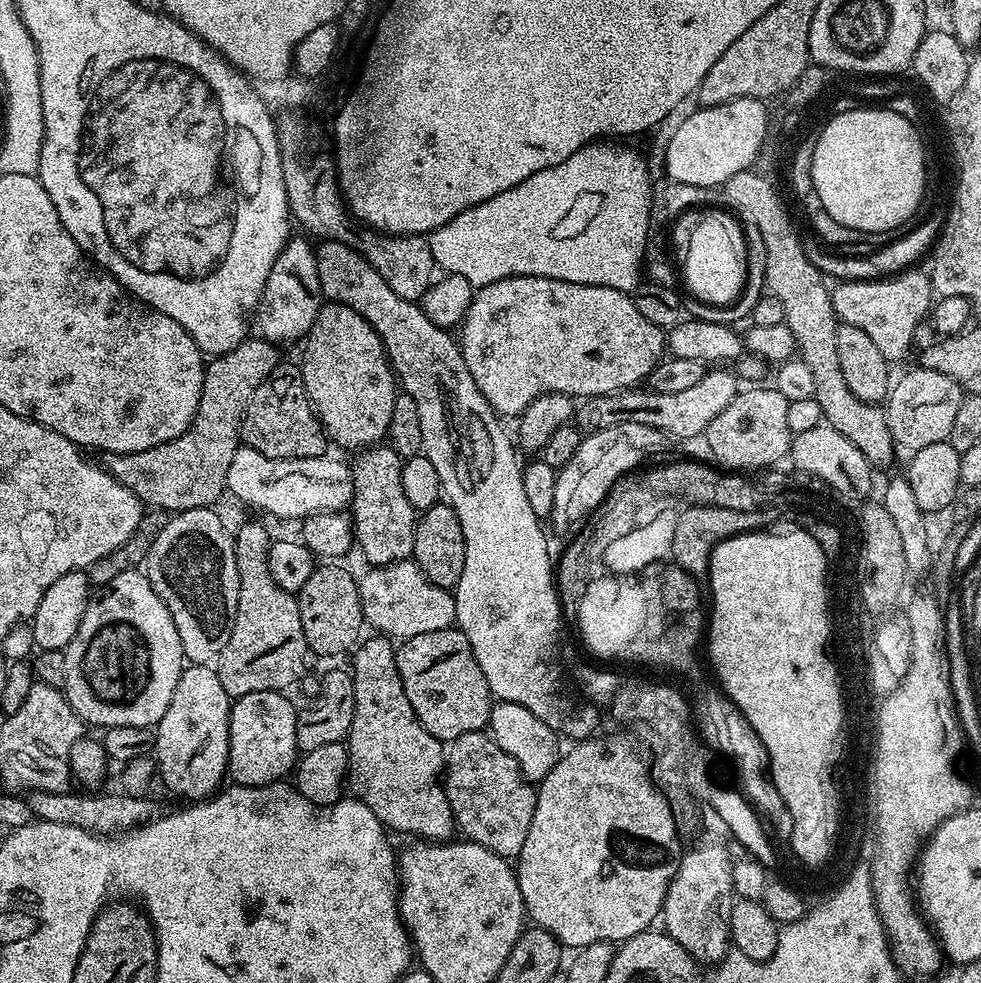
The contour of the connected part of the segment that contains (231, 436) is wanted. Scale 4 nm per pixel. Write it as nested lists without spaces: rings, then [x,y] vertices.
[[[263,338],[244,339],[226,354],[207,361],[202,382],[202,398],[198,398],[198,410],[187,430],[170,442],[162,442],[158,446],[150,446],[150,450],[137,452],[106,452],[102,456],[102,467],[108,471],[126,490],[130,490],[140,499],[140,503],[152,510],[165,514],[175,514],[194,510],[195,508],[211,508],[220,495],[225,495],[228,483],[226,474],[230,474],[230,462],[234,462],[234,454],[242,447],[240,424],[244,420],[244,411],[254,398],[254,390],[262,386],[266,377],[282,362],[281,349]]]

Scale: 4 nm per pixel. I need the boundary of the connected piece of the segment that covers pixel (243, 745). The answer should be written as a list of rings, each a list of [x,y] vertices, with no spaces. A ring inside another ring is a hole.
[[[259,692],[237,696],[230,714],[230,750],[228,770],[233,785],[257,788],[285,779],[298,763],[296,746],[297,705],[287,700],[284,692]]]

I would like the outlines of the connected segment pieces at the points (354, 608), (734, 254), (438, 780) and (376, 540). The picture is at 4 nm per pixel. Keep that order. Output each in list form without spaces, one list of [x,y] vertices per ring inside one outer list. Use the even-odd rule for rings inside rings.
[[[336,562],[321,563],[312,571],[306,586],[302,586],[298,594],[302,634],[306,634],[309,653],[315,655],[316,652],[320,656],[340,656],[348,651],[351,653],[361,639],[360,631],[366,628],[357,577],[352,577],[340,566]]]
[[[723,211],[712,212],[709,216],[701,215],[698,226],[694,226],[694,234],[690,234],[690,250],[686,250],[686,254],[682,258],[682,264],[684,264],[682,280],[688,283],[688,292],[706,304],[717,306],[731,305],[743,293],[745,280],[748,279],[745,229],[742,227],[741,221],[731,211]]]
[[[372,634],[372,637],[368,641],[366,640],[355,649],[354,655],[351,657],[351,659],[353,658],[350,675],[354,682],[354,722],[350,726],[346,741],[346,747],[348,749],[347,787],[351,791],[352,788],[356,791],[353,792],[355,799],[361,800],[379,818],[380,823],[384,825],[385,829],[391,830],[393,833],[395,833],[394,831],[405,832],[406,835],[412,836],[408,838],[419,838],[424,842],[451,841],[453,839],[452,832],[455,833],[457,831],[457,826],[442,783],[442,773],[446,763],[445,745],[438,738],[434,738],[434,734],[430,734],[430,730],[426,730],[426,726],[422,726],[422,722],[418,722],[418,714],[414,714],[414,706],[410,706],[410,698],[406,698],[406,686],[402,686],[402,674],[398,674],[398,662],[396,661],[397,645],[383,634]]]
[[[373,446],[355,453],[356,461],[351,461],[352,469],[352,503],[350,505],[350,519],[354,533],[354,544],[372,566],[381,564],[396,564],[400,560],[409,559],[414,550],[414,534],[418,513],[414,506],[406,499],[402,491],[402,466],[404,460],[390,446]]]

